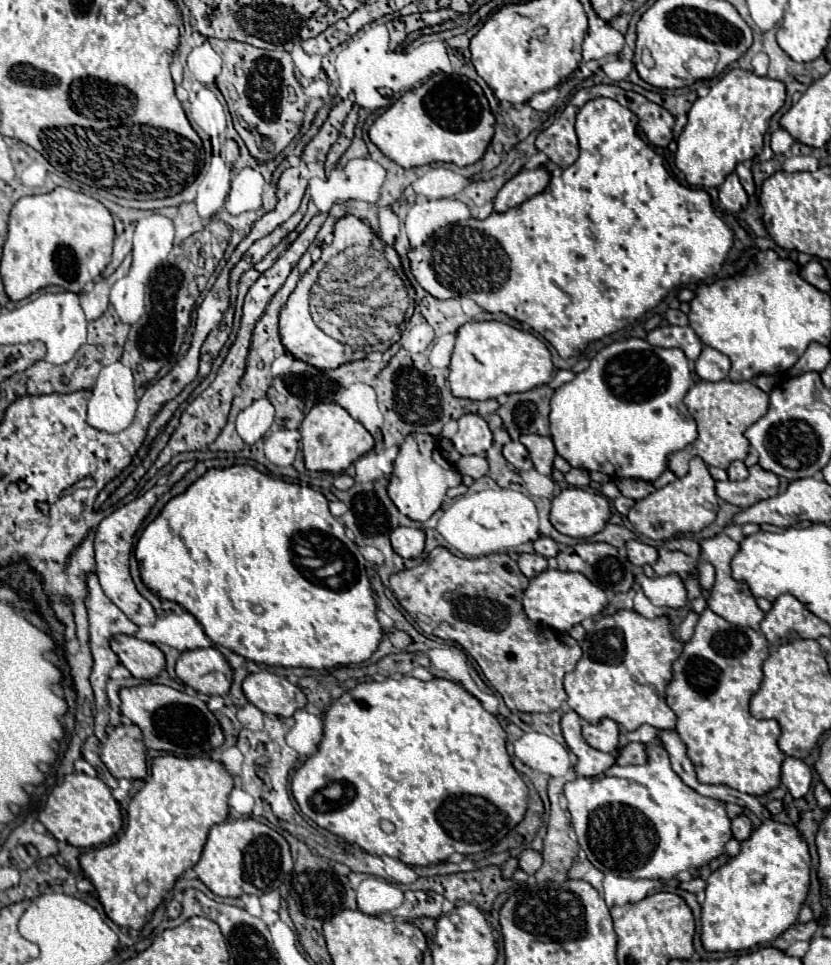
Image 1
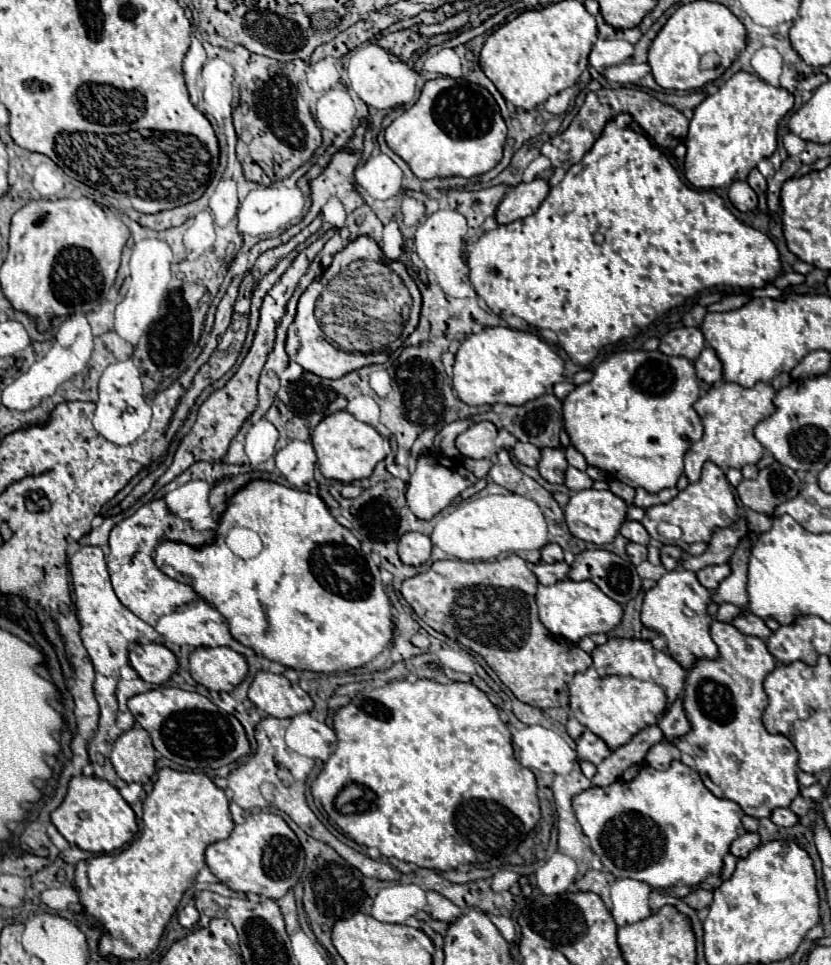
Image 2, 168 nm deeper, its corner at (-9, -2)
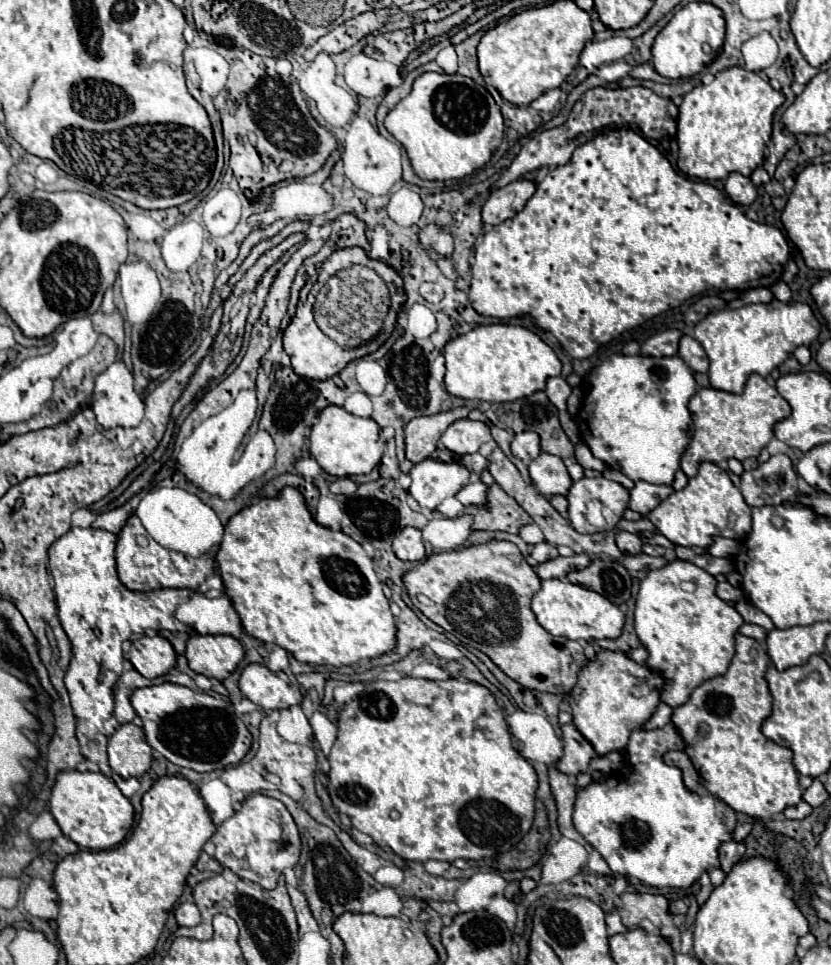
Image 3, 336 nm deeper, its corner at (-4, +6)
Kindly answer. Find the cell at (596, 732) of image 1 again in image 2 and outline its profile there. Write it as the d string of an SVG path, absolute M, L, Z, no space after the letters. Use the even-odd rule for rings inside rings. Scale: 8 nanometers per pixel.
M585 731L577 741L579 761L589 761L593 765L599 765L609 753L611 753L611 749L597 735L593 735L591 731Z

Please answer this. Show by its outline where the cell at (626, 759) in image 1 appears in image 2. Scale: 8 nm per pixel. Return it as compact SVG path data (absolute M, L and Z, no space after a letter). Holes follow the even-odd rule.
M661 741L653 749L649 749L645 759L655 769L667 769L673 761L681 761L681 751L677 747L673 747L671 743Z

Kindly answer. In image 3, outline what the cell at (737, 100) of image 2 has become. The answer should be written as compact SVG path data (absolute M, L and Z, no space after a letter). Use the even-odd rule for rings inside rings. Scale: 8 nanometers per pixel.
M728 67L720 71L710 85L698 85L684 95L678 107L678 169L688 177L698 177L702 181L726 179L732 171L750 177L750 173L764 161L764 147L772 135L774 111L784 103L782 91L772 89L772 85L760 75L746 71L744 67Z

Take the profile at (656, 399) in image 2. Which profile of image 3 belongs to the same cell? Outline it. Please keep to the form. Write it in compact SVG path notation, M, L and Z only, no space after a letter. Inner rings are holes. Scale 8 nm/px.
M614 353L586 373L584 387L586 393L580 409L582 415L578 415L578 427L592 455L604 461L610 469L624 473L632 481L640 479L654 485L672 485L674 473L680 469L680 457L694 433L688 401L696 391L696 381L686 361L678 355L648 357L640 353L638 355Z

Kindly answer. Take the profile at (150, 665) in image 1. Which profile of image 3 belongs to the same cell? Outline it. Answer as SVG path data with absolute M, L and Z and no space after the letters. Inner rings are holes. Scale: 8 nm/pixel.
M144 635L138 641L132 641L128 649L128 659L134 665L134 669L146 679L160 677L176 665L176 653L172 645L160 635Z

